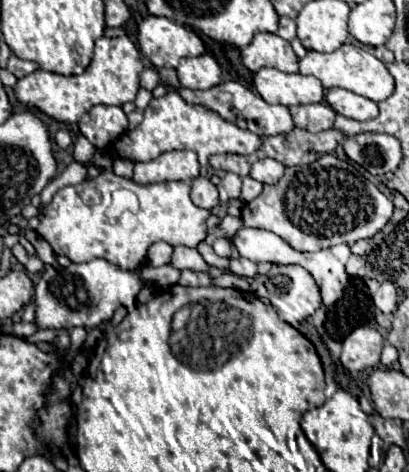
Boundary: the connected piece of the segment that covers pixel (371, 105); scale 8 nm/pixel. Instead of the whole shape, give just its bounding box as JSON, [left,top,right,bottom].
[326,88,378,120]

